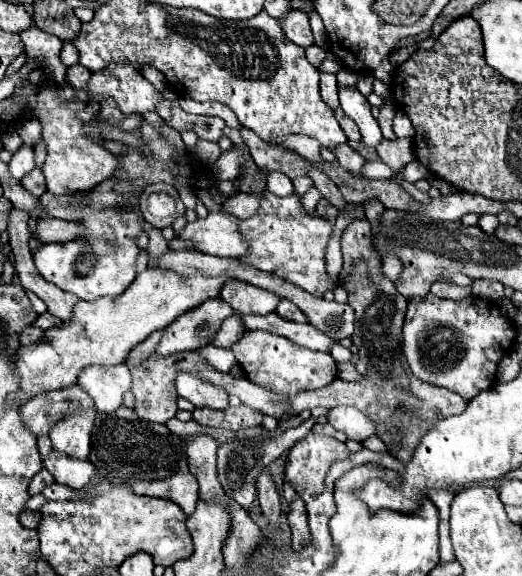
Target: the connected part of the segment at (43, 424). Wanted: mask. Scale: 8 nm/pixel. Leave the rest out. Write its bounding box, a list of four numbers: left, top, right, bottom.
[20,385,92,437]

